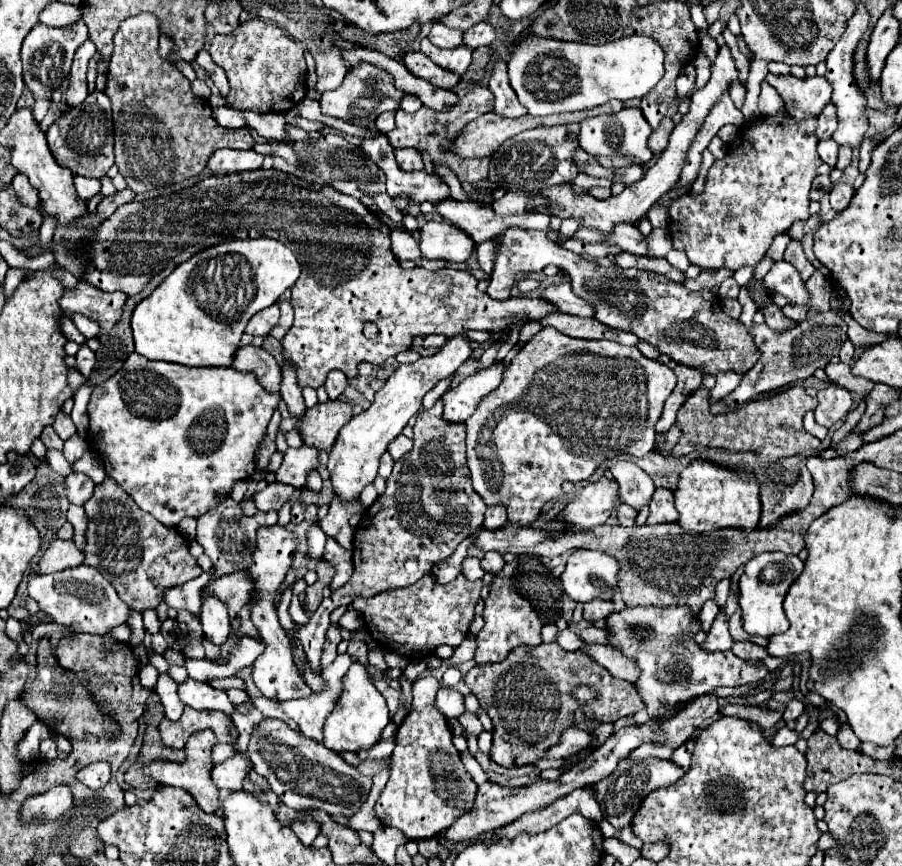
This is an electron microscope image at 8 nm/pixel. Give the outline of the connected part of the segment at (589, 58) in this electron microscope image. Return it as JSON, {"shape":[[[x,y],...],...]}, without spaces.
{"shape":[[[631,35],[603,45],[565,43],[555,39],[523,37],[511,47],[509,85],[529,115],[583,111],[611,99],[627,101],[649,93],[663,77],[663,51],[647,35]]]}

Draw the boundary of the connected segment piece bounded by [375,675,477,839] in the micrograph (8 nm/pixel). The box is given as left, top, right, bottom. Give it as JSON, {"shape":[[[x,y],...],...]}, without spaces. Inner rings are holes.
{"shape":[[[419,677],[413,683],[411,713],[397,729],[397,745],[391,753],[391,777],[383,789],[375,811],[383,825],[401,829],[409,839],[427,839],[449,829],[457,817],[473,807],[477,785],[467,775],[459,751],[453,747],[445,715],[435,707],[439,681]]]}

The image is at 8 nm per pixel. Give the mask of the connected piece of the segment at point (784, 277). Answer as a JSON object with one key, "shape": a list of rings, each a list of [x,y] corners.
{"shape":[[[787,261],[773,263],[773,267],[765,275],[763,283],[769,291],[791,299],[791,305],[807,305],[809,303],[809,293],[805,289],[805,283],[801,281],[799,271]]]}

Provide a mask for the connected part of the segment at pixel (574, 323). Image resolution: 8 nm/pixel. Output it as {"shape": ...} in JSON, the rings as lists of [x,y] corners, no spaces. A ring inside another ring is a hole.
{"shape":[[[549,313],[539,319],[541,327],[555,327],[559,333],[577,337],[577,339],[615,339],[621,345],[637,345],[639,337],[633,337],[633,333],[621,331],[621,335],[607,325],[601,325],[595,319],[583,319],[583,317],[573,317],[565,313]]]}

